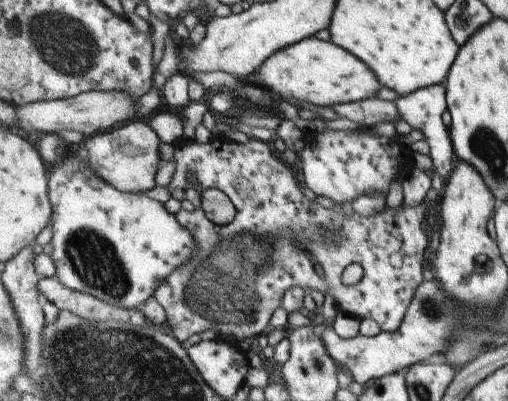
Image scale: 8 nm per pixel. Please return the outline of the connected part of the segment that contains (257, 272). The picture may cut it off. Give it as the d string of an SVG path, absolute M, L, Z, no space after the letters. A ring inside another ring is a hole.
M212 137L207 143L183 139L174 148L176 173L170 183L172 197L187 199L195 206L192 212L181 209L176 213L176 217L198 239L198 251L194 253L192 261L184 263L176 273L162 283L154 296L167 311L166 328L182 343L191 335L204 331L214 331L216 335L224 337L235 337L237 341L264 334L268 329L266 325L273 320L277 309L281 308L285 293L292 287L302 287L307 291L314 289L322 294L332 295L339 312L348 313L361 320L373 319L383 331L396 331L402 325L418 287L425 281L422 273L426 273L428 267L426 249L430 239L426 237L426 205L408 207L403 202L396 209L385 207L378 213L365 217L355 212L346 215L342 213L342 208L334 208L335 204L331 199L318 195L316 215L308 219L298 219L294 217L294 197L298 197L294 193L298 189L296 179L290 179L292 174L288 164L276 155L270 155L270 163L274 163L274 169L278 173L272 185L282 195L282 189L288 189L286 193L290 195L284 195L286 199L260 199L260 203L242 203L242 199L238 199L238 205L235 205L236 219L228 225L218 225L206 217L206 211L202 207L202 195L206 189L212 188L221 189L224 193L232 195L234 187L228 187L228 177L220 177L224 179L222 183L212 183L212 151L216 149L216 139ZM189 172L195 176L198 190L188 182L186 175ZM294 240L298 240L301 246L296 247Z

